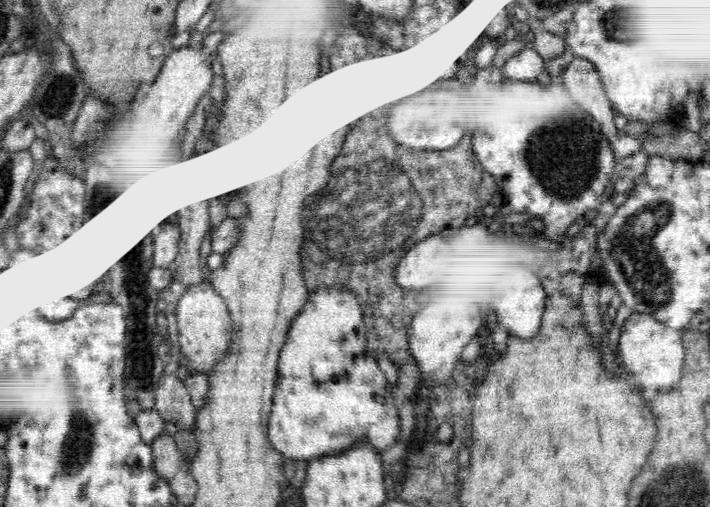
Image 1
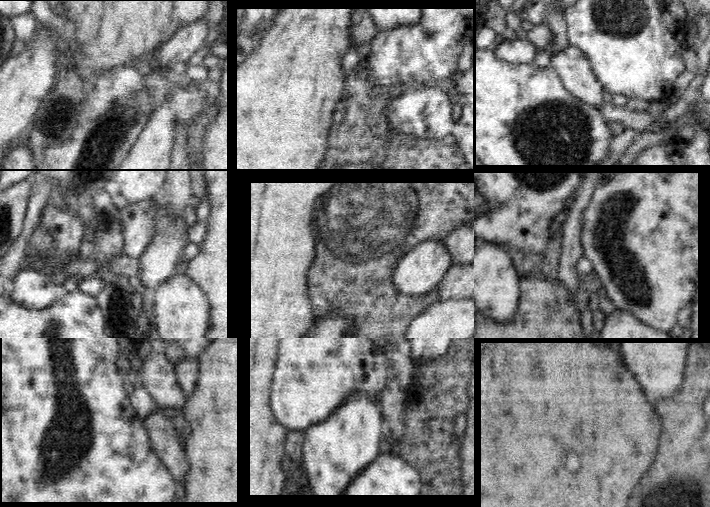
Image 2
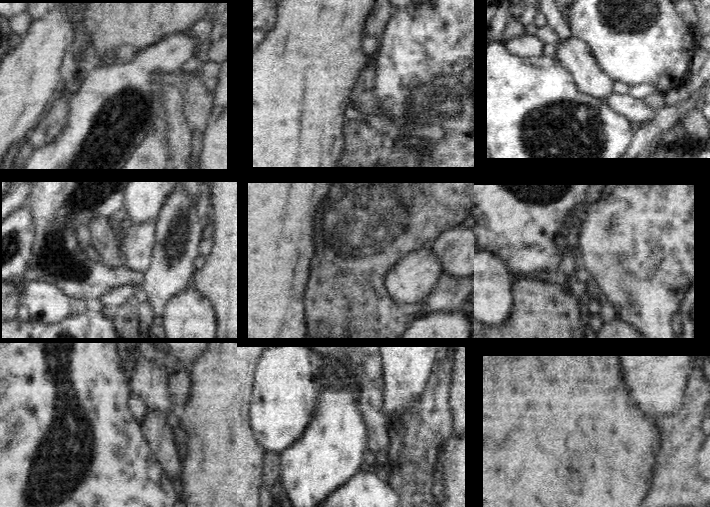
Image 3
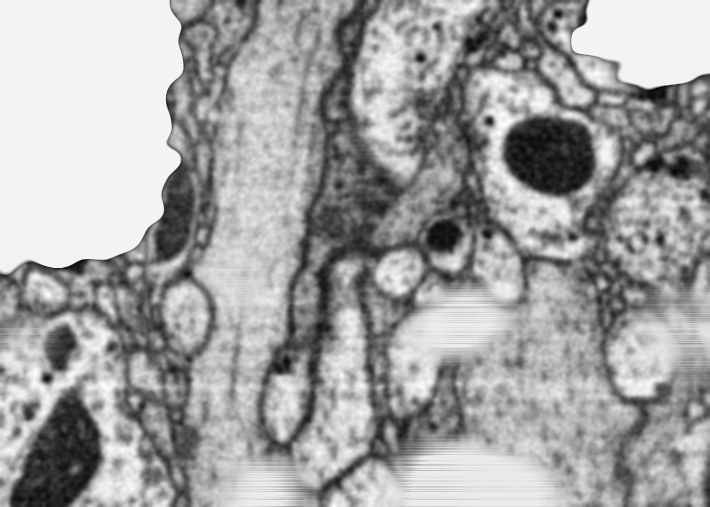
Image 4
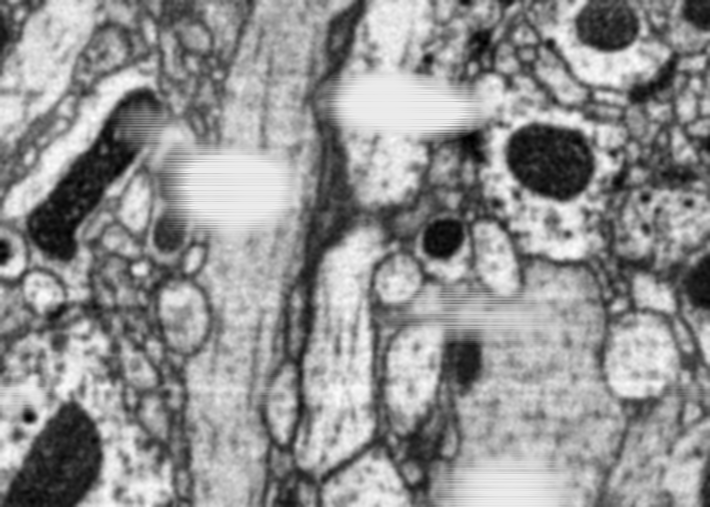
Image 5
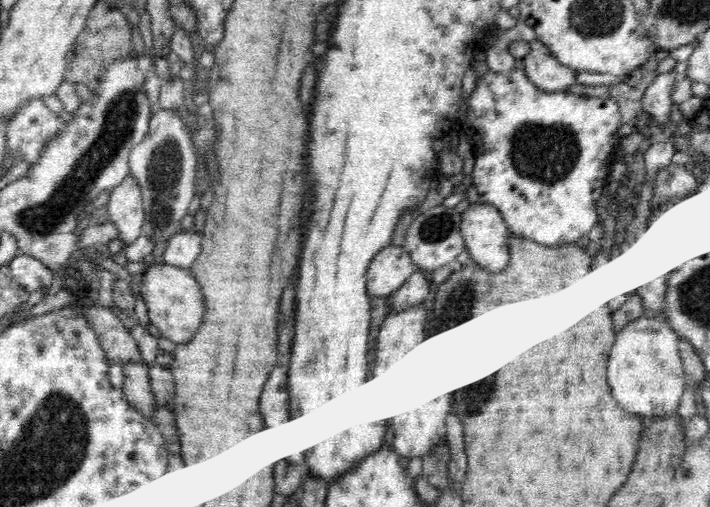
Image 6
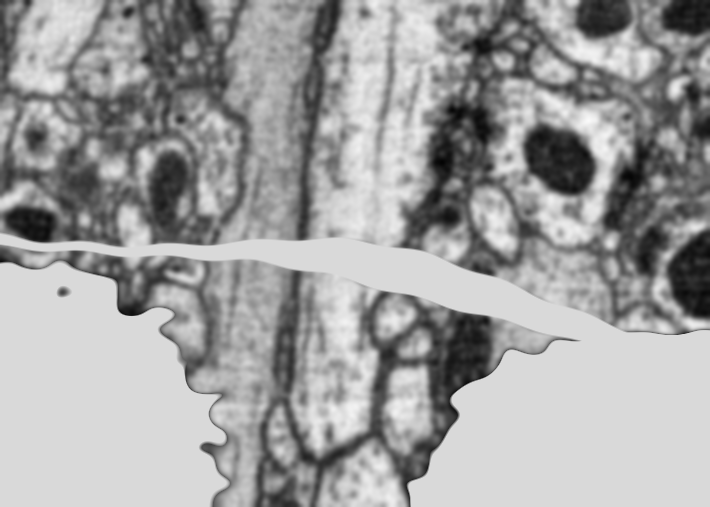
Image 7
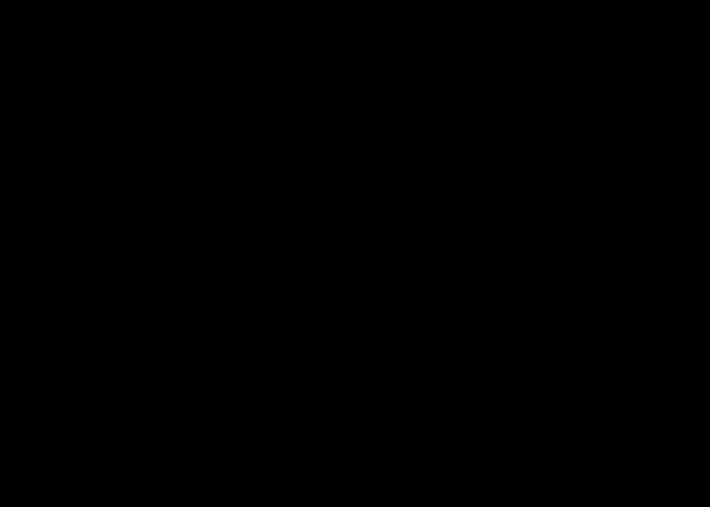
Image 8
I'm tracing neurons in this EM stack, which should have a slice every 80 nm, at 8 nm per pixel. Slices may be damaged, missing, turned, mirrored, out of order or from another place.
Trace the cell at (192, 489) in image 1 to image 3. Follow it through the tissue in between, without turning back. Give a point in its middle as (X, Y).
(159, 434)

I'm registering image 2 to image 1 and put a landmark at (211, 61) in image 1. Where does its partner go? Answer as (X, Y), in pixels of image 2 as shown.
(217, 85)

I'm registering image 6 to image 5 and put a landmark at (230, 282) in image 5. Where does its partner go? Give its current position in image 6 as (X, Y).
(224, 271)

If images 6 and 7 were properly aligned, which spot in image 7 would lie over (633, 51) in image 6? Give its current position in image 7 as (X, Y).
(645, 50)

